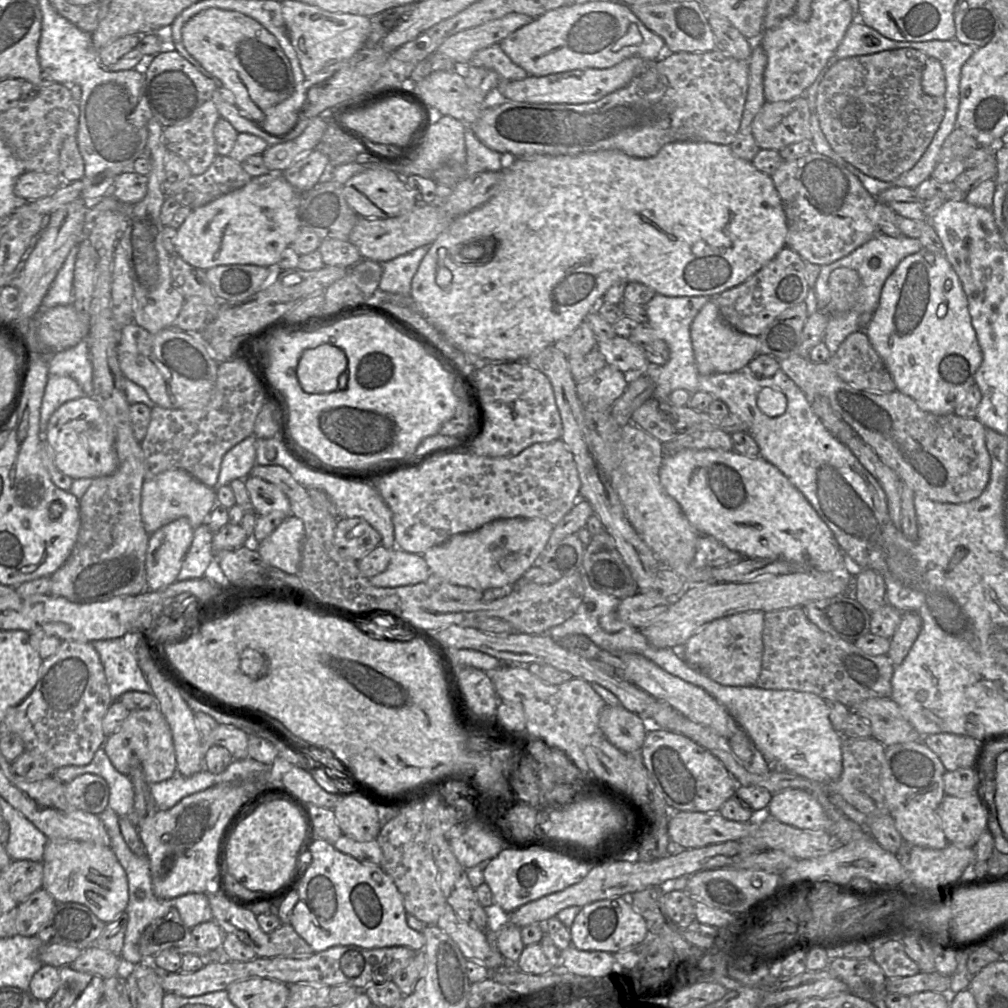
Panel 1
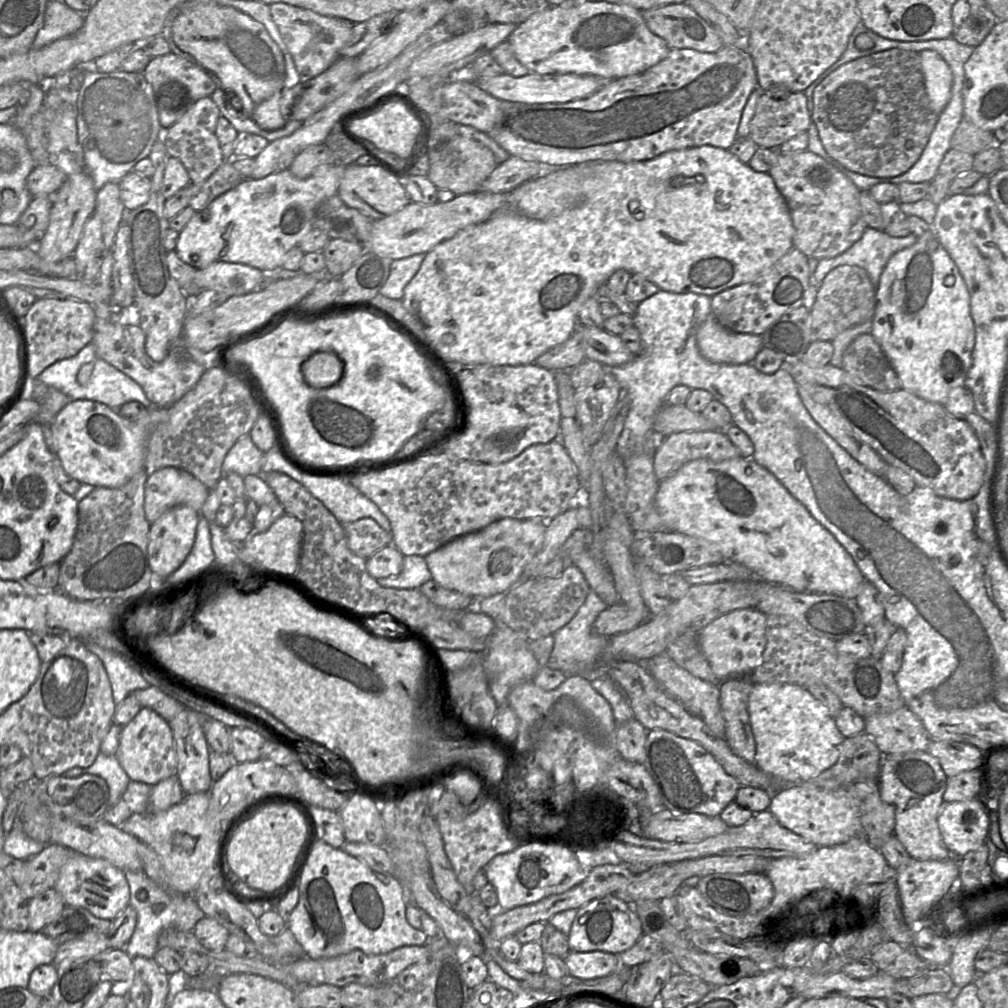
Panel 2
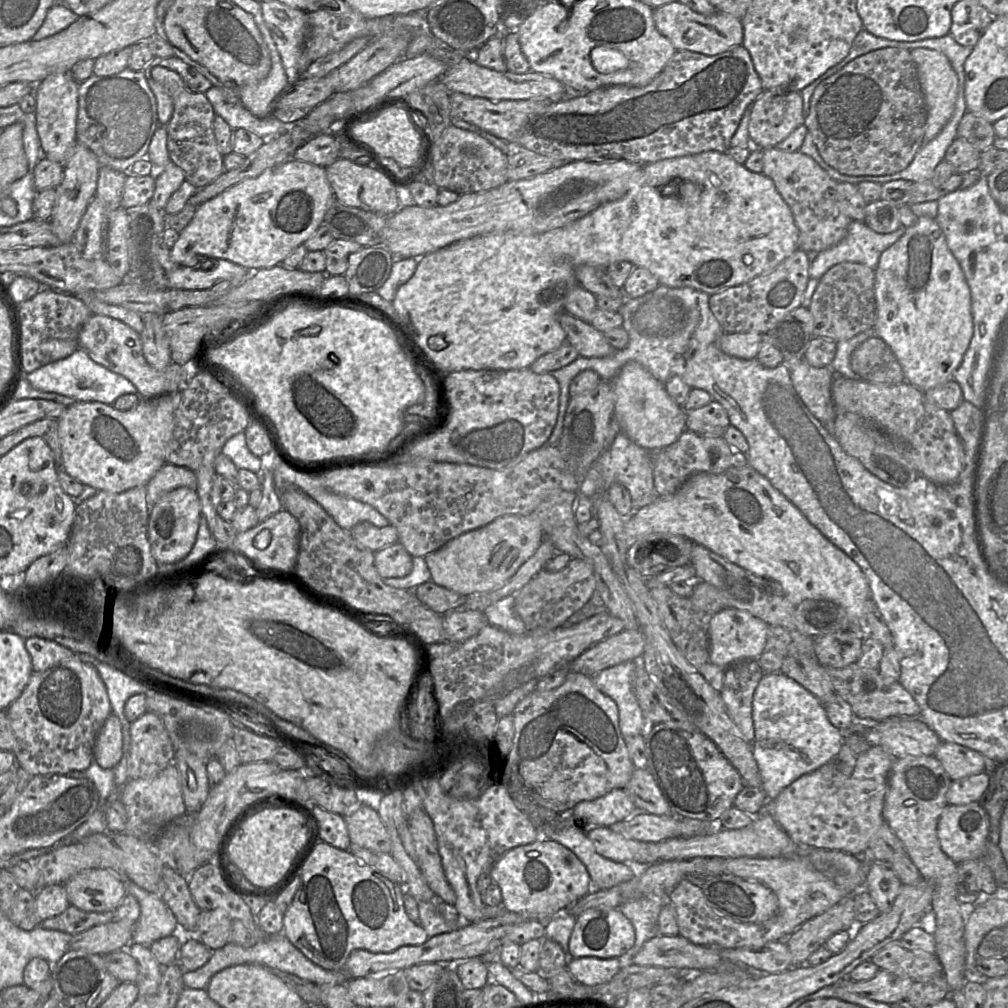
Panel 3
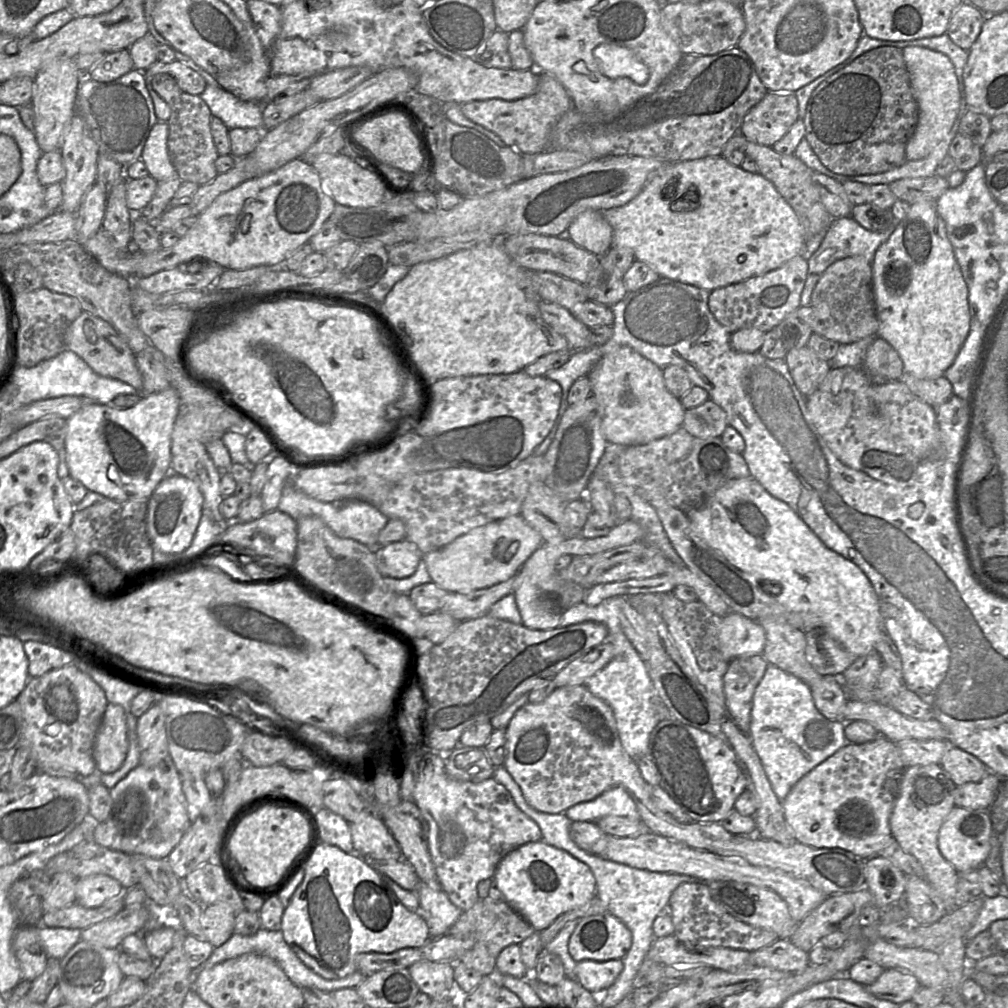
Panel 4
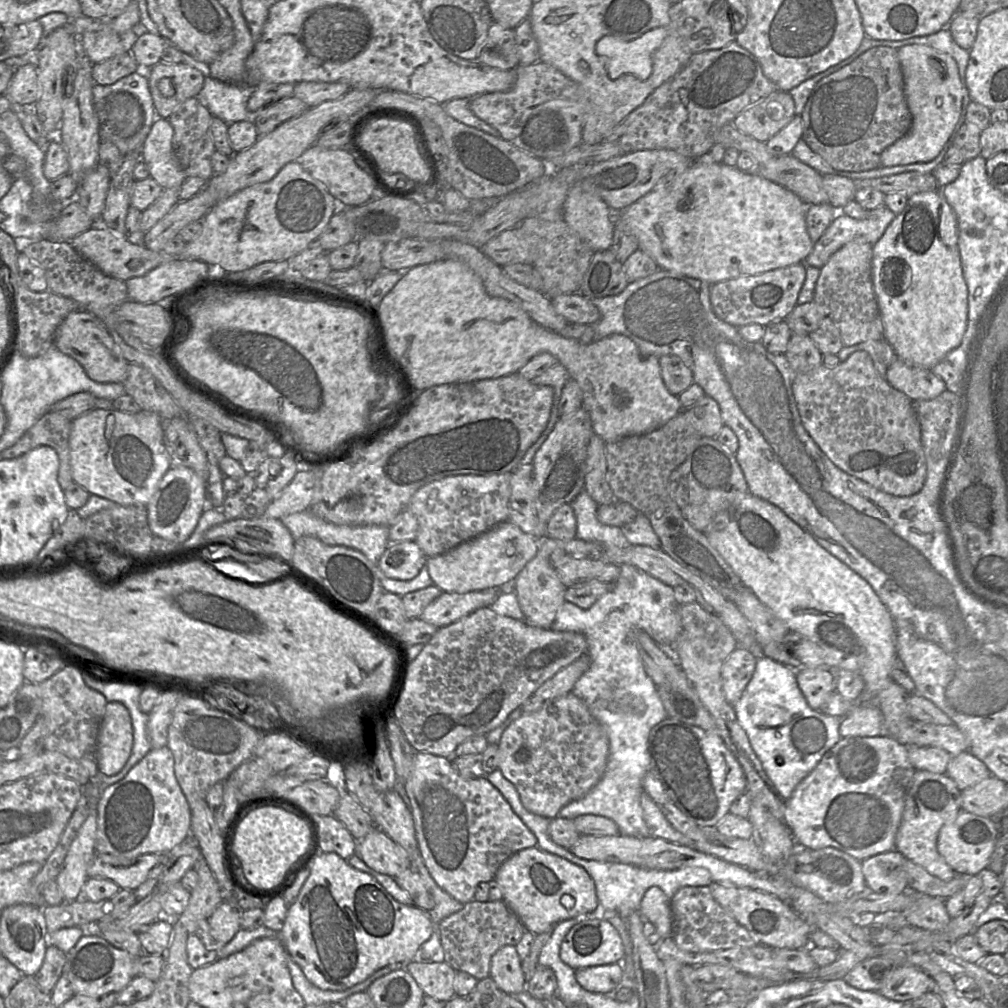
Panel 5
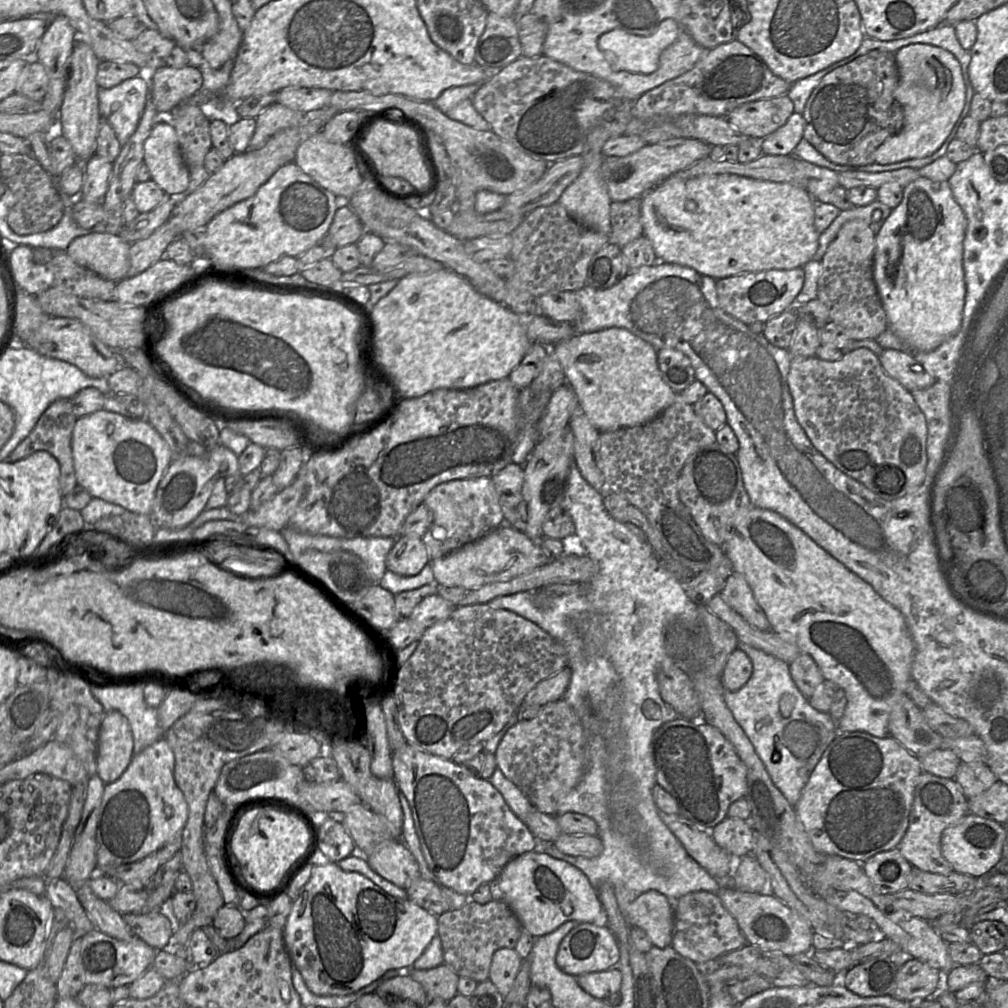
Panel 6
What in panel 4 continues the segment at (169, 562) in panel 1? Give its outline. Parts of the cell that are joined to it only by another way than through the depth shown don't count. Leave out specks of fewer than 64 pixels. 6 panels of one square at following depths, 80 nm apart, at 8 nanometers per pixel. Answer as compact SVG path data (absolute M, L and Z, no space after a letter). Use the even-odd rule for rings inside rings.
M170 473L148 500L147 533L153 549L167 554L184 552L191 544L203 510L203 495L190 479Z

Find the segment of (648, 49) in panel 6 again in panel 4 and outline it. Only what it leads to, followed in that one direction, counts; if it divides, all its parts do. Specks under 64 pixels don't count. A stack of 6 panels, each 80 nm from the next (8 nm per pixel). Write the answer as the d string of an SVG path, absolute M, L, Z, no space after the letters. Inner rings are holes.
M600 44L593 51L601 72L608 78L628 76L634 80L644 80L649 69L631 49L615 44Z

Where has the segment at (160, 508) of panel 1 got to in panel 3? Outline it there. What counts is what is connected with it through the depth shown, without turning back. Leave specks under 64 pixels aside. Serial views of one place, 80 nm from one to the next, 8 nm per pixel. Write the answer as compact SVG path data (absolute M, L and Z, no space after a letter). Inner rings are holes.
M165 463L146 485L149 512L162 496L179 487L187 487L196 491L195 473L188 468Z

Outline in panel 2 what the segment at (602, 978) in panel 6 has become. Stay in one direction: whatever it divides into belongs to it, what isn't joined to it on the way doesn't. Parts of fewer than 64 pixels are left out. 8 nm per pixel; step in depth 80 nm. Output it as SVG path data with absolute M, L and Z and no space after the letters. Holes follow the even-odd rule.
M569 951L564 962L569 975L586 980L608 976L620 967L619 955L603 951Z

